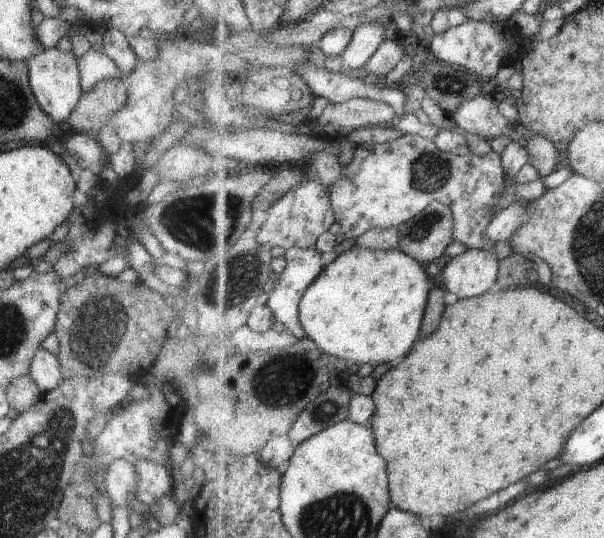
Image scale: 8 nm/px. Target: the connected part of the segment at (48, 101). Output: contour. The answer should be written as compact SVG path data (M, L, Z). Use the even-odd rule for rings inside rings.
M53 46L42 48L37 54L28 58L25 64L28 85L39 108L54 124L63 122L74 109L82 93L79 84L77 58L71 52L59 51Z

